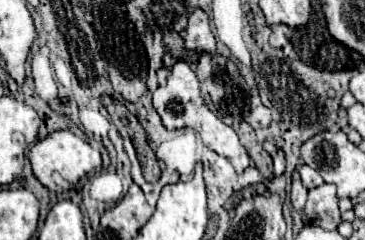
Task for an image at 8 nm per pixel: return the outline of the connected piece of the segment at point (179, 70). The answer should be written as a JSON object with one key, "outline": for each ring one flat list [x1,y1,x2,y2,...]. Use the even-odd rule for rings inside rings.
{"outline":[[178,61,178,63,172,67,166,85,164,85,164,87,158,87,158,89,154,91,154,109,158,111,158,115,160,115,160,119,162,119,162,123,164,123,166,129,190,127,190,129,198,131,198,133,202,135,204,145,206,145,208,149,216,151,218,155,226,157,226,159,234,165,236,173,242,173,246,167,250,167,250,157,248,157,246,149,242,147,236,131,234,131,232,127,224,125,224,123,206,107,206,103,202,101,198,79,196,79,194,71,190,69,190,65,188,65,186,61]]}

